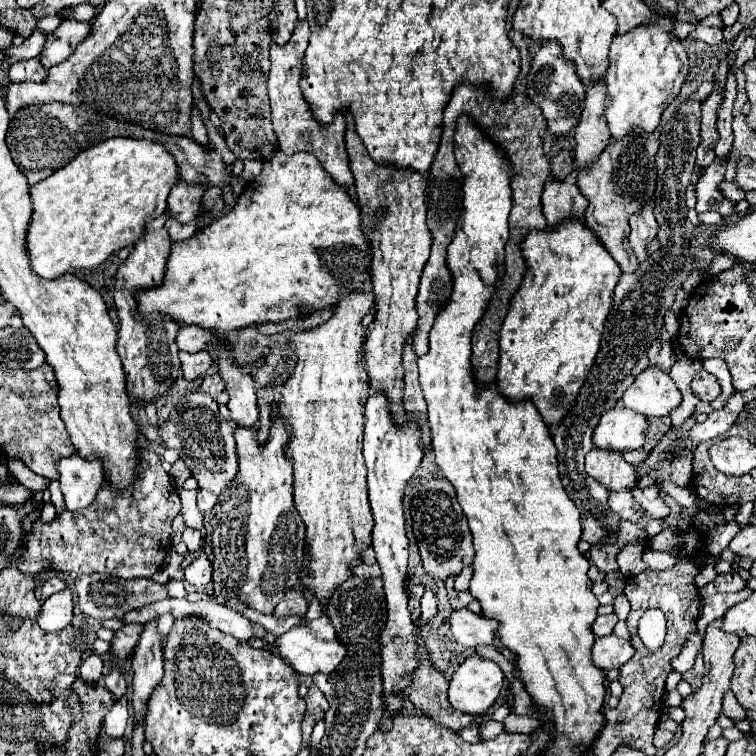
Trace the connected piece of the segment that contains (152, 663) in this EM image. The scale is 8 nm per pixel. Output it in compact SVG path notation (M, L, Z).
M157 620L145 624L141 632L139 644L133 652L133 696L131 704L135 710L135 724L145 720L147 714L147 700L151 692L163 678L163 650L159 646L161 636L157 632Z

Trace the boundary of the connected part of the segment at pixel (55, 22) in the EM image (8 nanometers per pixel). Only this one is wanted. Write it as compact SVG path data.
M55 14L55 16L43 16L43 18L39 20L37 28L43 30L43 34L51 34L61 22L63 22L63 16L59 16L59 14Z

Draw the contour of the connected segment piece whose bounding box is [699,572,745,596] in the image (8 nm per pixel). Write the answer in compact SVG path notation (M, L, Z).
M727 572L727 574L719 574L709 586L701 588L701 596L707 594L717 594L717 592L739 592L745 588L745 580L737 574L737 572Z

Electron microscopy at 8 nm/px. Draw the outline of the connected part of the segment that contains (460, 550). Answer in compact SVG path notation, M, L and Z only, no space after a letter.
M429 480L421 484L417 496L411 502L413 516L413 534L419 546L423 568L429 576L437 580L447 580L449 576L457 576L465 566L473 562L473 538L467 526L467 518L457 502L455 488L451 488L449 480Z

